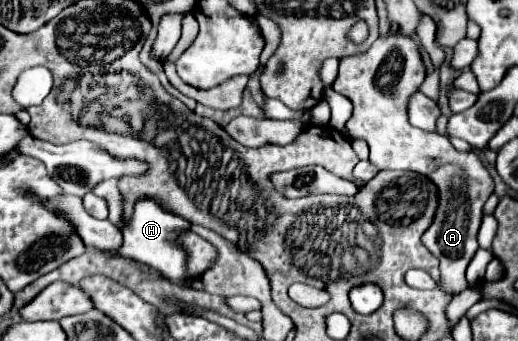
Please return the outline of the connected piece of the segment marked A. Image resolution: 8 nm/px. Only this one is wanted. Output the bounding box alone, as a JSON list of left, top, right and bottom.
[333,36,493,294]

